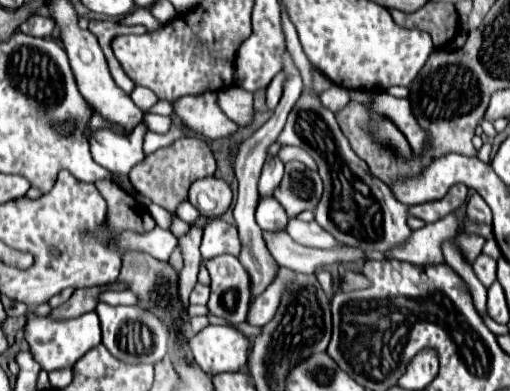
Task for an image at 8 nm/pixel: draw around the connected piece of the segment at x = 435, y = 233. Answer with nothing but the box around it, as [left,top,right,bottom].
[385,213,458,265]

